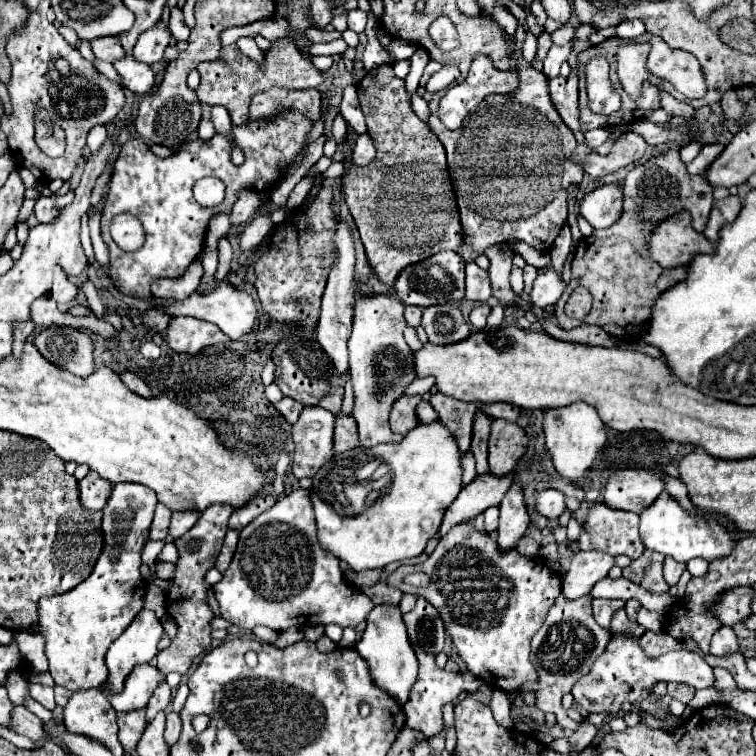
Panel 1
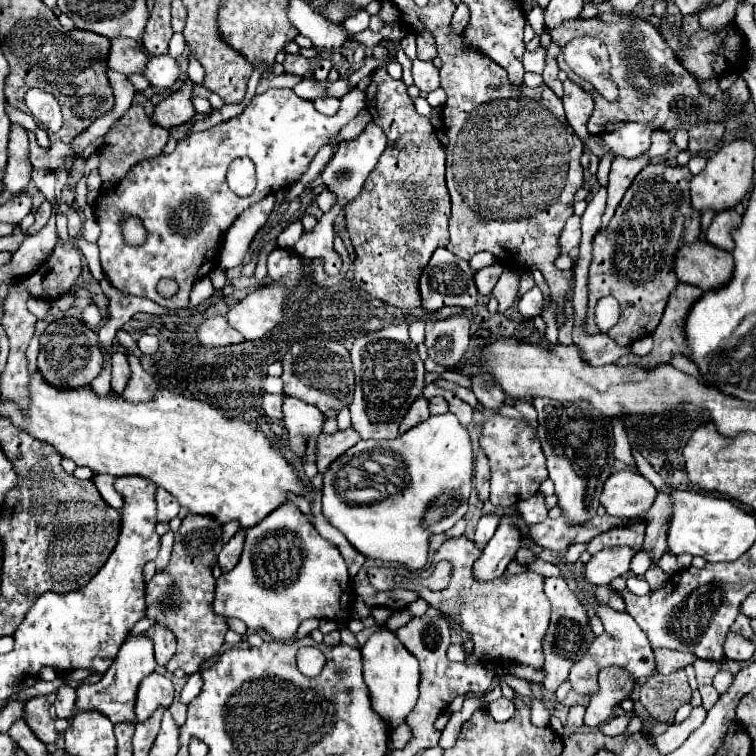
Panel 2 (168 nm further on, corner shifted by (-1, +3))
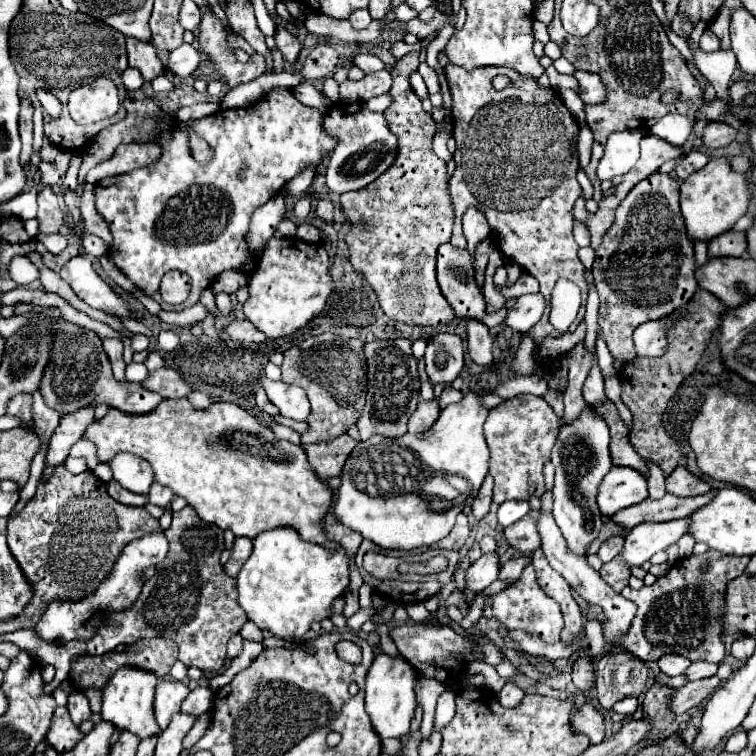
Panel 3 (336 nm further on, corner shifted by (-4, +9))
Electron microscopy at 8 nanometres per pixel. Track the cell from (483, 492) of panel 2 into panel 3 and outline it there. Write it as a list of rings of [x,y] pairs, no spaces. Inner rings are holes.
[[[487,475],[477,497],[475,497],[475,501],[473,501],[473,515],[475,515],[477,521],[487,515],[489,505],[491,505],[491,497],[493,497],[493,477]]]

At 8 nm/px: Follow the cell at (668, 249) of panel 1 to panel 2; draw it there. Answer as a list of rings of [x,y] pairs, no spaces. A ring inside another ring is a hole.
[[[690,243],[676,255],[676,275],[682,283],[692,283],[702,291],[716,291],[732,279],[734,257],[710,243]]]

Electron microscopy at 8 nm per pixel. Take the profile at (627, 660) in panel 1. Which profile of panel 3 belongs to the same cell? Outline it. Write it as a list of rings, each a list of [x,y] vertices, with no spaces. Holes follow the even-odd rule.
[[[541,511],[541,517],[537,521],[539,525],[539,535],[541,535],[541,549],[549,561],[549,565],[559,571],[567,581],[569,585],[575,589],[577,595],[581,595],[589,605],[597,605],[603,609],[603,615],[605,615],[605,621],[603,621],[603,637],[605,641],[611,645],[611,649],[617,649],[621,639],[627,637],[627,629],[637,613],[637,605],[629,599],[625,599],[621,593],[613,591],[603,579],[601,575],[589,567],[587,563],[587,557],[579,557],[577,553],[571,553],[571,549],[567,549],[567,541],[563,541],[563,535],[559,533],[559,527],[555,525],[555,519],[551,517],[551,513],[543,513]]]

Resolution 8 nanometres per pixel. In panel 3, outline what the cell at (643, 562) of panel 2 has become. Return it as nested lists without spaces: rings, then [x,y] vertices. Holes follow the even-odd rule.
[[[685,534],[680,537],[679,540],[676,542],[680,558],[690,556],[693,553],[695,543],[695,540],[689,534]]]

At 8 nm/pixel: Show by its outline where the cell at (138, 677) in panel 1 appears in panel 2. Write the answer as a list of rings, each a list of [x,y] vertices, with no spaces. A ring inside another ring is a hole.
[[[152,673],[144,683],[140,685],[138,697],[136,697],[136,717],[138,721],[146,721],[152,717],[152,713],[158,707],[168,709],[170,703],[174,701],[174,685],[168,675]]]

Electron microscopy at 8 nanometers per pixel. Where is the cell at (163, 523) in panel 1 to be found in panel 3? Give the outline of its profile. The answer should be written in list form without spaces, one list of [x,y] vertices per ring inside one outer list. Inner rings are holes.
[[[157,481],[151,485],[151,491],[149,491],[149,501],[153,503],[153,505],[159,505],[159,507],[169,507],[169,501],[173,499],[173,493],[171,493],[171,489],[167,489],[167,487],[163,487],[163,485],[159,485]]]

